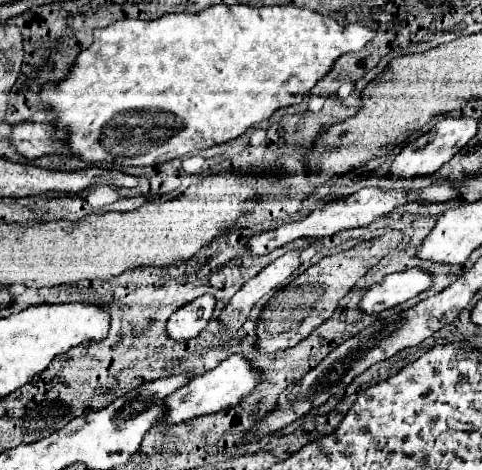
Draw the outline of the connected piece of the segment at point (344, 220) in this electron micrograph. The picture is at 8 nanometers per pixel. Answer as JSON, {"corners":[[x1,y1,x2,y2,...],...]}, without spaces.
{"corners":[[448,182,444,184,432,184,420,192,400,192,400,190,388,190,388,192,382,192,380,188,362,188,354,194,348,194,348,196,342,196,342,198,336,198,336,200,330,200,324,208,320,210,314,210,310,212,306,218,298,220,298,222,290,222,290,224,282,224,278,228,272,228,272,230,266,230,266,232,258,232,254,236,248,238,246,242,246,248,252,256,262,256,262,254,268,254,288,242,294,242,298,238,324,238,324,236,330,236,330,234,336,234,336,232,342,232,342,230,348,230,348,228,358,228,358,226,364,226,364,224,370,224,372,220,388,214,390,210,398,208,398,206,406,206,406,204,434,204,434,202,446,202,446,200,452,200,458,196,458,188,450,186]]}

